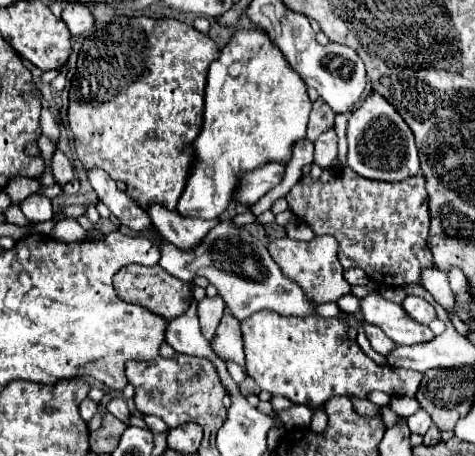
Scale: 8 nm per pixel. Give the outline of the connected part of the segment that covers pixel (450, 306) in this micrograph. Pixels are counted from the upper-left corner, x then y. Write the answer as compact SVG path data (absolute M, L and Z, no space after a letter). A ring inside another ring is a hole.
M438 269L424 271L422 285L446 313L456 313L456 295L450 289L446 273L442 273Z

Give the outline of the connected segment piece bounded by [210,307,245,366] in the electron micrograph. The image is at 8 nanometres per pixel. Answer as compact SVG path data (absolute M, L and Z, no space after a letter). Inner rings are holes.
M228 307L224 309L222 321L220 321L218 329L216 329L216 337L214 337L214 341L210 345L224 361L232 359L240 366L245 365L240 323L234 319L234 315L232 315L232 311Z

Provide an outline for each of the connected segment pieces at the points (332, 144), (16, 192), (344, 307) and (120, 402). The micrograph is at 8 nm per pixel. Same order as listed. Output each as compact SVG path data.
M334 129L322 133L322 135L314 141L314 145L316 145L314 163L318 163L322 169L330 169L332 161L336 161L336 157L338 157L336 143L338 143L338 137L336 137L336 131L334 131Z
M14 177L14 179L8 183L8 187L6 187L4 191L10 195L12 203L20 203L24 197L38 193L41 187L42 185L37 179L30 179L30 177Z
M350 293L350 295L344 295L342 299L338 299L336 305L338 305L338 309L344 311L344 313L350 313L350 315L358 313L358 297L354 297L352 293Z
M112 399L112 401L108 403L108 411L110 411L114 417L118 417L122 423L126 423L128 417L130 417L130 411L128 411L124 399Z

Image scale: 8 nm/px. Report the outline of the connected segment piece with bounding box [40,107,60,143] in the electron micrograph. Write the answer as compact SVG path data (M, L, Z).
M42 109L42 115L40 115L40 127L42 127L42 133L44 135L48 135L54 143L58 141L58 133L60 133L60 129L58 129L58 123L56 123L56 119L52 117L52 113L50 113L50 109Z

